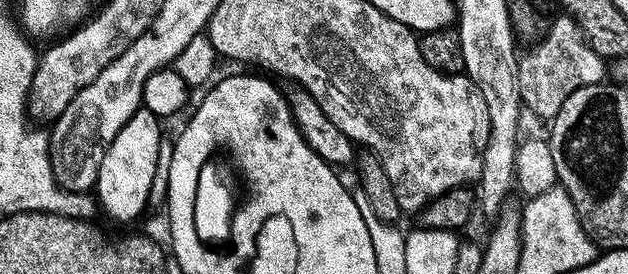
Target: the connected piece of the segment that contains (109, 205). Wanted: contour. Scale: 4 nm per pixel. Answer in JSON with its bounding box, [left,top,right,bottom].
[97,108,165,222]

